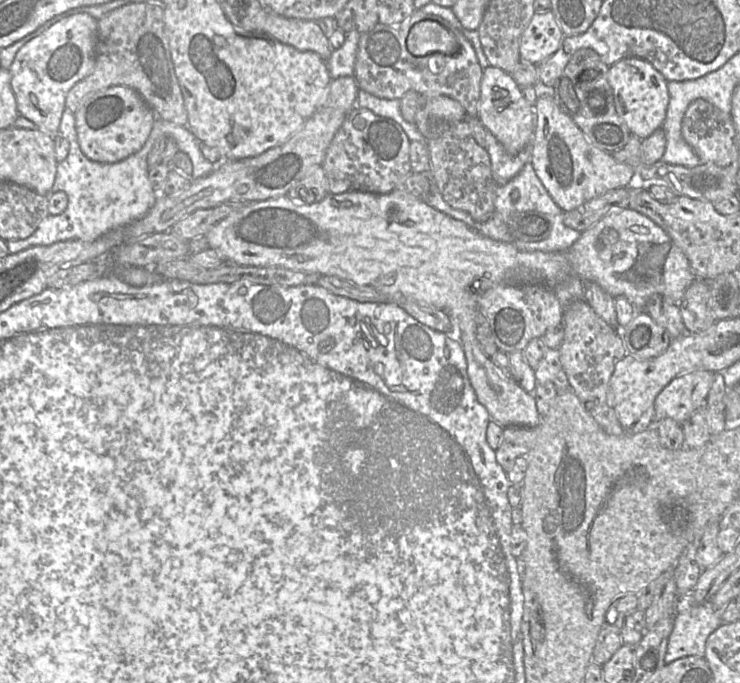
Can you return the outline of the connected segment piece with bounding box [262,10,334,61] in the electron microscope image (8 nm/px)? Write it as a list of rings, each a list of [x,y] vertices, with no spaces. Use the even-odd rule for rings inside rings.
[[[268,10],[262,32],[297,50],[314,52],[325,61],[334,50],[313,20],[287,18]]]

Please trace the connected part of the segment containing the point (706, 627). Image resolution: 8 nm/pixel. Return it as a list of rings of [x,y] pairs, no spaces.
[[[678,598],[665,664],[687,656],[704,657],[707,638],[722,624],[721,613],[710,601],[694,605]]]

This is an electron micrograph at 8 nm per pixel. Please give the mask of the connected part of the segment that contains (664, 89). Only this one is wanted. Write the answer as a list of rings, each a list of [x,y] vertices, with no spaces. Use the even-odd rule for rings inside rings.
[[[625,57],[609,66],[607,79],[613,90],[616,111],[632,135],[644,139],[663,126],[670,98],[668,81],[649,61]]]

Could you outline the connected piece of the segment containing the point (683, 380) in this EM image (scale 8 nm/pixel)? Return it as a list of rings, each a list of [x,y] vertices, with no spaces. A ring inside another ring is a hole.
[[[695,370],[675,377],[656,397],[654,423],[664,418],[672,418],[682,424],[697,409],[705,406],[706,398],[714,379],[714,372],[709,370]]]

